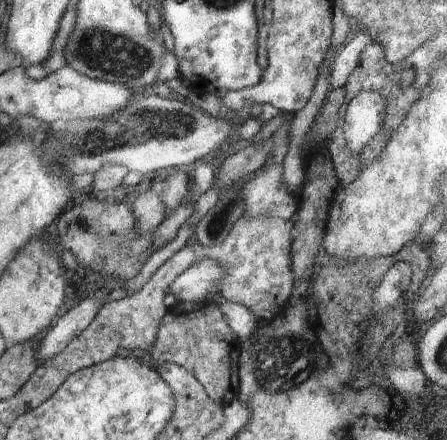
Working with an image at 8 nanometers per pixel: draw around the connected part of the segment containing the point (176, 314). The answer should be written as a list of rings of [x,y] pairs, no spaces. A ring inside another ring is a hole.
[[[204,299],[202,302],[177,301],[168,307],[149,352],[156,365],[155,369],[167,363],[187,369],[204,386],[209,398],[222,407],[227,406],[238,395],[238,355],[241,354],[238,349],[238,339],[236,335],[232,335],[226,317],[220,313],[220,306],[210,299]]]

